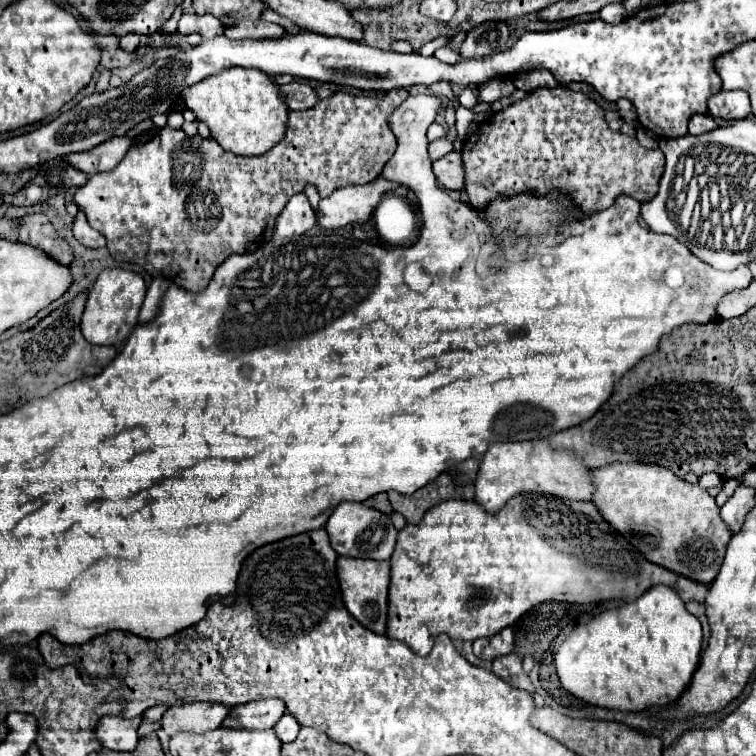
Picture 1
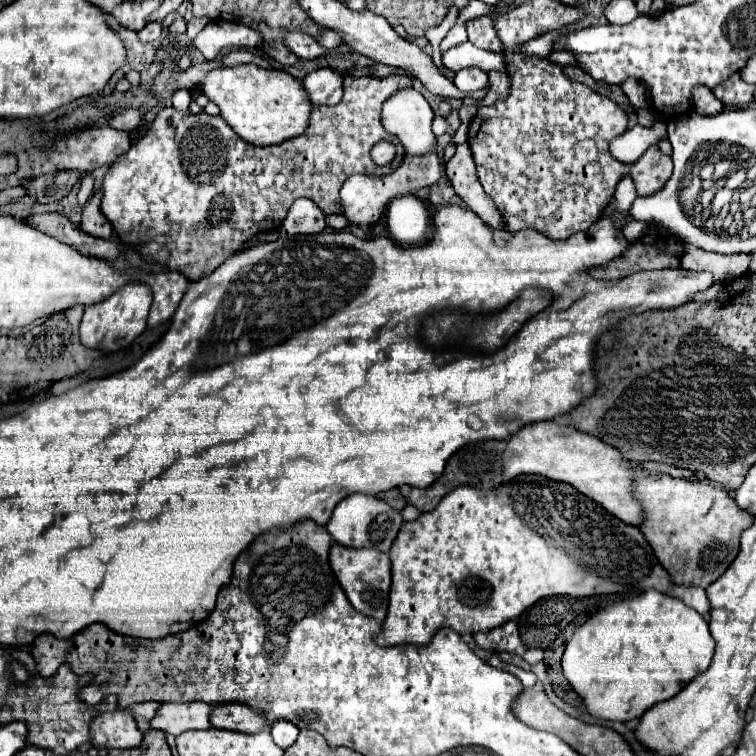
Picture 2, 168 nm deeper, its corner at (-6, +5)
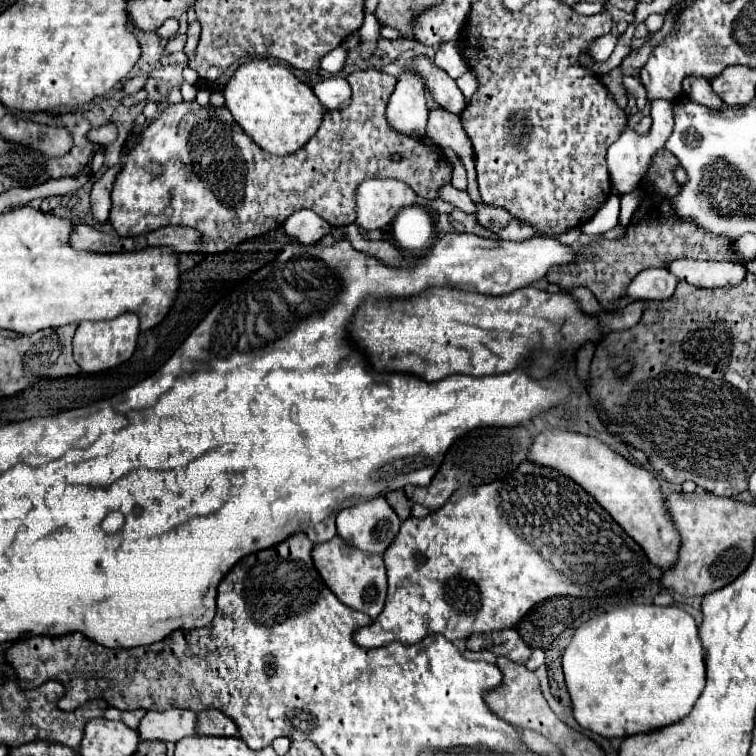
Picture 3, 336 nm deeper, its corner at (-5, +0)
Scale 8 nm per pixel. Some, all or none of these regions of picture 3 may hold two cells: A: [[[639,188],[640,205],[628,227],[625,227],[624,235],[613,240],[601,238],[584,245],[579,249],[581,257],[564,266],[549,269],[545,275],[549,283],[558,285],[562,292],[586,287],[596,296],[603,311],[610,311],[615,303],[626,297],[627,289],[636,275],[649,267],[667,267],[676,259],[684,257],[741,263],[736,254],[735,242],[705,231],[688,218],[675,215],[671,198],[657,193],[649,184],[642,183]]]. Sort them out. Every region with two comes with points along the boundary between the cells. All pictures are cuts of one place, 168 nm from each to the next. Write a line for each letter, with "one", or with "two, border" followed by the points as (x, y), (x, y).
A: one

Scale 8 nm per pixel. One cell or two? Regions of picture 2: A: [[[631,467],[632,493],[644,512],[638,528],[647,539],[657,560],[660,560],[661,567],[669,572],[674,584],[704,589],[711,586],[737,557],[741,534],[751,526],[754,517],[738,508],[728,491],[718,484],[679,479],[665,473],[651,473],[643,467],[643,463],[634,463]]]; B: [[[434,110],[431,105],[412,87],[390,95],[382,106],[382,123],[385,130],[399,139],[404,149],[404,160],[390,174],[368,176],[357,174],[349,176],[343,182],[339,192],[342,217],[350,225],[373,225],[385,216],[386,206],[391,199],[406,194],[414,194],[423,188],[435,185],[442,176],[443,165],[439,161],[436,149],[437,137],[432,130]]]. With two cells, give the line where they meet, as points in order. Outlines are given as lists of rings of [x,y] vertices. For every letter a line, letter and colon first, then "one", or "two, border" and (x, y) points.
A: one
B: two, border (434, 151), (422, 156), (411, 154), (405, 156)

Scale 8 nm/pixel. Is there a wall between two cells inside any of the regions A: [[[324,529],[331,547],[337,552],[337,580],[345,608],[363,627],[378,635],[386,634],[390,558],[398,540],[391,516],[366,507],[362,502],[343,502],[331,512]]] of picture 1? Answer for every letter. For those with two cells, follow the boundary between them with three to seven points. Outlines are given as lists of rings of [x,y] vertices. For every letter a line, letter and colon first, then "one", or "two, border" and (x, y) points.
A: two, border (338, 556), (346, 555), (376, 560), (389, 560)

